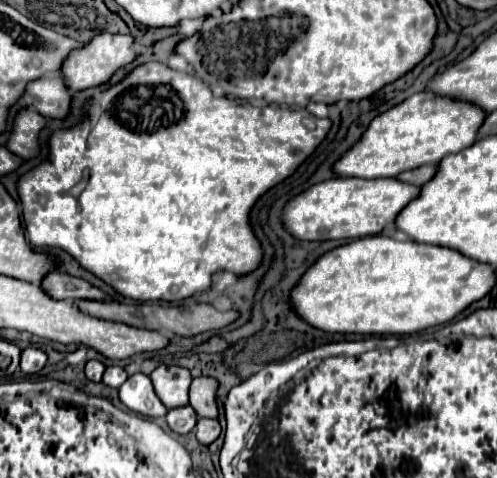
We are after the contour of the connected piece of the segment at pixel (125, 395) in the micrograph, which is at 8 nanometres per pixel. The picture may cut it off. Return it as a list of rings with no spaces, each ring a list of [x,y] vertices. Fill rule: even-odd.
[[[142,373],[128,377],[128,381],[120,387],[118,395],[120,395],[120,401],[130,411],[146,415],[146,417],[164,417],[168,411],[162,405],[162,401],[156,397],[154,387],[150,383],[150,377],[142,375]]]

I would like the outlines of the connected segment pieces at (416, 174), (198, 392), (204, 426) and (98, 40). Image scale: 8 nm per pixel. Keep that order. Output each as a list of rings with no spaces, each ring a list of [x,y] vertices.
[[[424,165],[424,167],[418,167],[414,171],[406,171],[406,173],[400,173],[396,179],[404,181],[404,183],[410,183],[410,185],[416,185],[420,187],[422,183],[428,181],[428,177],[436,171],[436,165]]]
[[[196,377],[190,385],[190,405],[198,417],[218,417],[216,407],[216,379]]]
[[[198,419],[194,431],[196,431],[196,439],[202,445],[210,445],[220,435],[220,423],[218,419]]]
[[[112,33],[94,35],[86,45],[76,47],[64,59],[64,65],[60,69],[60,73],[64,77],[64,83],[68,85],[70,91],[80,91],[80,89],[88,89],[88,87],[106,83],[118,67],[134,61],[136,53],[130,49],[130,45],[132,45],[132,35],[112,35]]]

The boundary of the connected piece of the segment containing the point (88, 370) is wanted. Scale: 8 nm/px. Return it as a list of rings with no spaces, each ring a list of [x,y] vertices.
[[[88,361],[84,367],[84,373],[90,381],[100,381],[102,373],[104,373],[104,365],[100,361]]]

